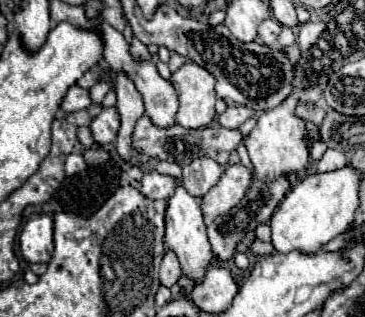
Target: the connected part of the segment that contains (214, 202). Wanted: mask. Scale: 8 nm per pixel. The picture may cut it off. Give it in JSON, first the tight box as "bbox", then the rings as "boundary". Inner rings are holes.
{"bbox":[201,164,251,222],"boundary":[[[243,164],[227,166],[221,180],[203,196],[201,210],[205,222],[213,222],[217,216],[229,212],[243,200],[251,188],[251,172]]]}

